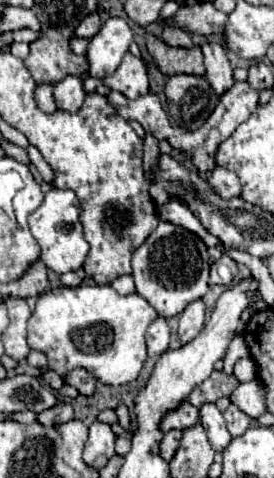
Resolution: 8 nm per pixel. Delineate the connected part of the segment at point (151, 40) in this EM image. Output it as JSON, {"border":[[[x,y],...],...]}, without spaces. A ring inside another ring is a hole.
{"border":[[[145,35],[145,39],[147,39],[147,51],[153,57],[153,61],[161,73],[165,73],[165,75],[179,75],[179,73],[205,75],[201,47],[197,47],[197,45],[191,49],[169,47],[155,35]]]}

